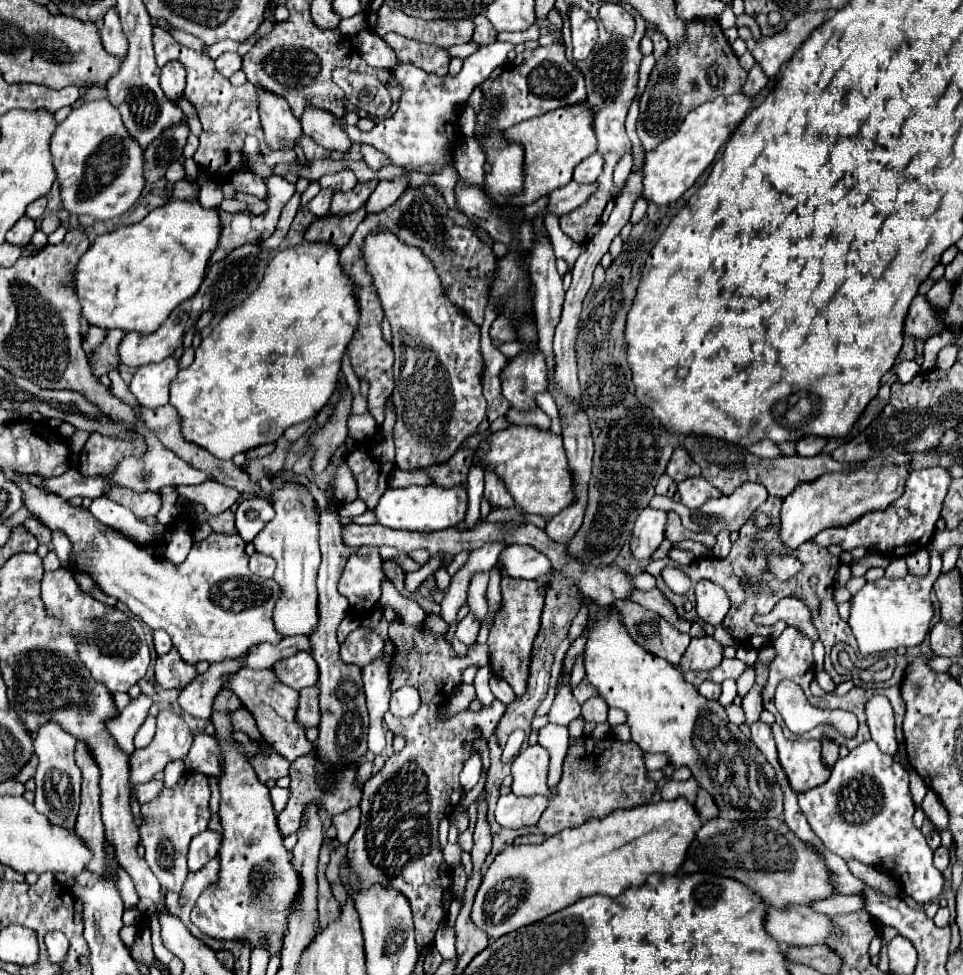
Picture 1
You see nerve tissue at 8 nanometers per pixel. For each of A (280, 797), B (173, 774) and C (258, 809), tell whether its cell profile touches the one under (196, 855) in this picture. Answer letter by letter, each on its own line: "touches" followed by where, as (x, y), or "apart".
A: apart
B: apart
C: touches (220, 844)

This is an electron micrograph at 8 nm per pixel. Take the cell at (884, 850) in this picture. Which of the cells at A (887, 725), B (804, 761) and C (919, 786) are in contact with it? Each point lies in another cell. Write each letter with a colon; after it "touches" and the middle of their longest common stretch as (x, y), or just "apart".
A: touches (880, 749)
B: touches (817, 785)
C: touches (909, 790)

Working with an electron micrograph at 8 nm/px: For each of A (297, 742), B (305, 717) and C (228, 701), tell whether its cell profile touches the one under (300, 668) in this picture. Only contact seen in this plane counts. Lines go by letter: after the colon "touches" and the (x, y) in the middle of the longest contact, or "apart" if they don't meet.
A: touches (282, 681)
B: touches (308, 686)
C: apart

